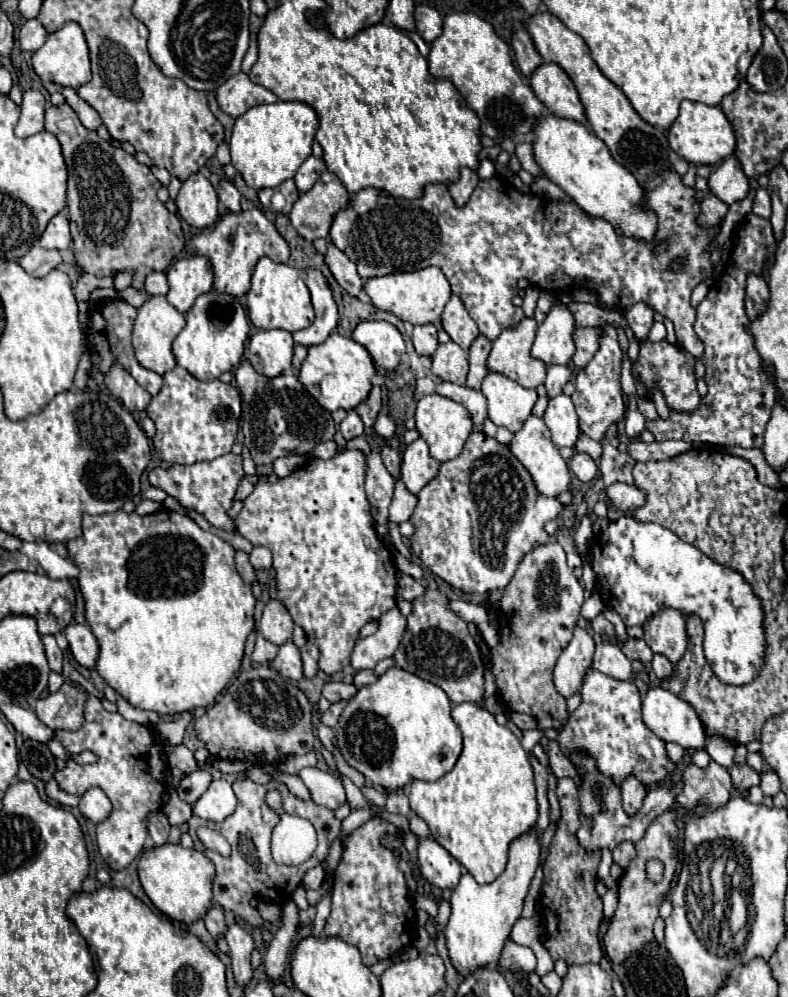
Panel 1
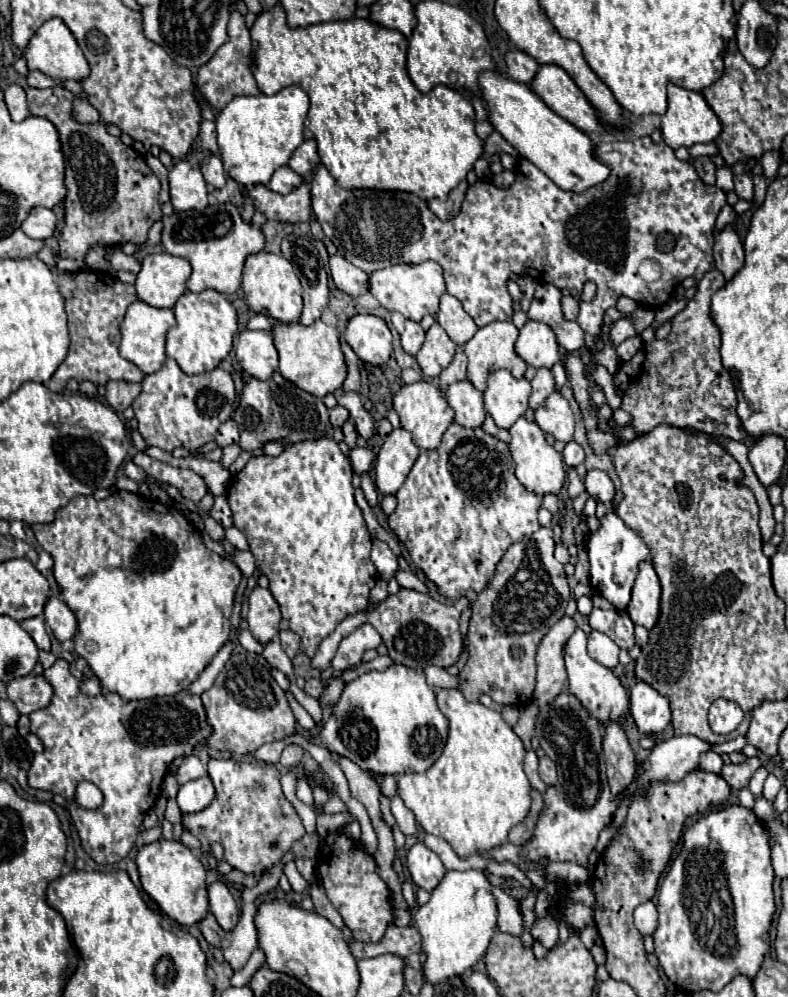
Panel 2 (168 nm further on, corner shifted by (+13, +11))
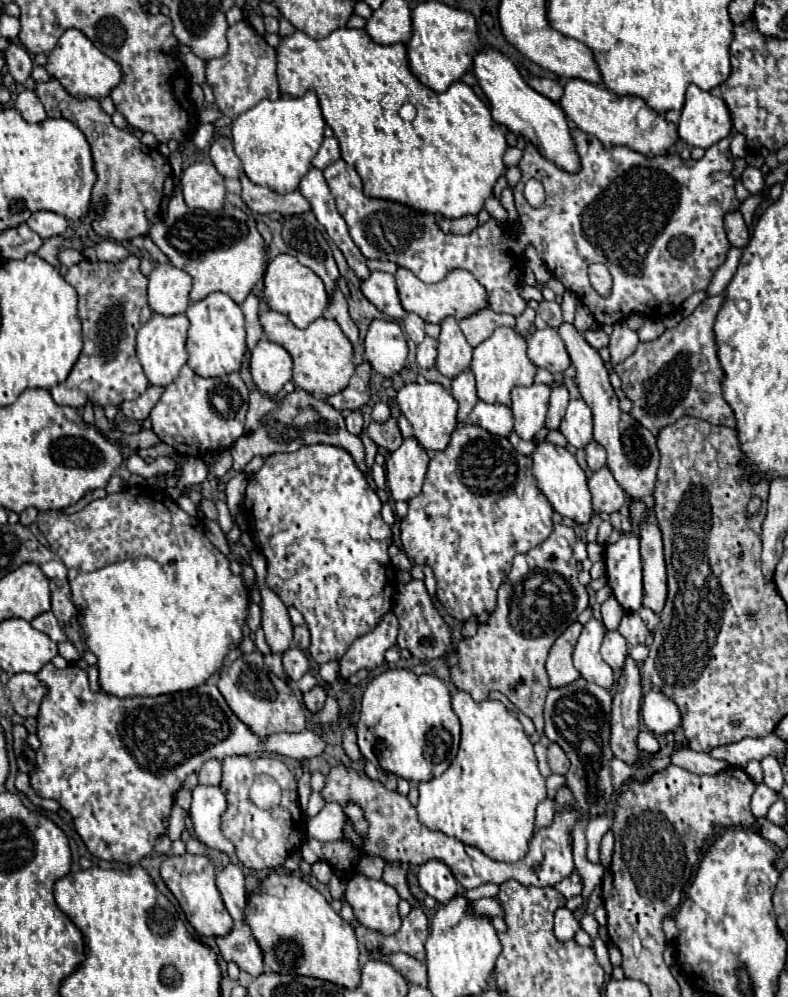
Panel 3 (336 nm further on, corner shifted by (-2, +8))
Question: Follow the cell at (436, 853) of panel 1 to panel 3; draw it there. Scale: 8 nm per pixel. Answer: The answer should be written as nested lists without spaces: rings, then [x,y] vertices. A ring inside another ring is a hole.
[[[429,860],[419,866],[419,884],[423,892],[433,896],[437,902],[447,902],[459,892],[459,884],[453,872],[441,860]]]

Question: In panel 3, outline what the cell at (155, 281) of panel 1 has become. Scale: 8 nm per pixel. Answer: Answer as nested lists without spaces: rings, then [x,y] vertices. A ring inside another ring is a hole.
[[[103,240],[95,248],[85,248],[83,254],[87,256],[87,260],[93,260],[93,262],[113,262],[113,264],[117,264],[119,260],[125,260],[129,256],[129,250],[125,246],[121,246],[119,242]]]

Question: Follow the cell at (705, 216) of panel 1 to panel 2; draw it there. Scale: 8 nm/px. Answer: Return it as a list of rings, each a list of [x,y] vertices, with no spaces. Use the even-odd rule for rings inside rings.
[[[698,157],[694,161],[694,167],[696,167],[696,171],[704,183],[710,183],[710,185],[716,183],[716,165],[712,163],[710,157]]]

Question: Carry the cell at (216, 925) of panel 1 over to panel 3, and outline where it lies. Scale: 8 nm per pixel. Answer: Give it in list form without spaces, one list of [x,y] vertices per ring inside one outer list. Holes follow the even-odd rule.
[[[247,922],[235,926],[227,936],[219,936],[217,946],[221,956],[227,962],[233,960],[243,972],[249,972],[251,976],[263,974],[263,952],[255,936],[251,936],[251,928],[247,928]]]

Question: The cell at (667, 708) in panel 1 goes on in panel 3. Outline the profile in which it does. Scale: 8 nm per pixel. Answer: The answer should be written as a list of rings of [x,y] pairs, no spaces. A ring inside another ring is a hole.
[[[655,690],[643,696],[641,718],[655,736],[675,732],[681,726],[681,712],[677,704],[671,698],[663,696],[663,692],[655,692]]]

